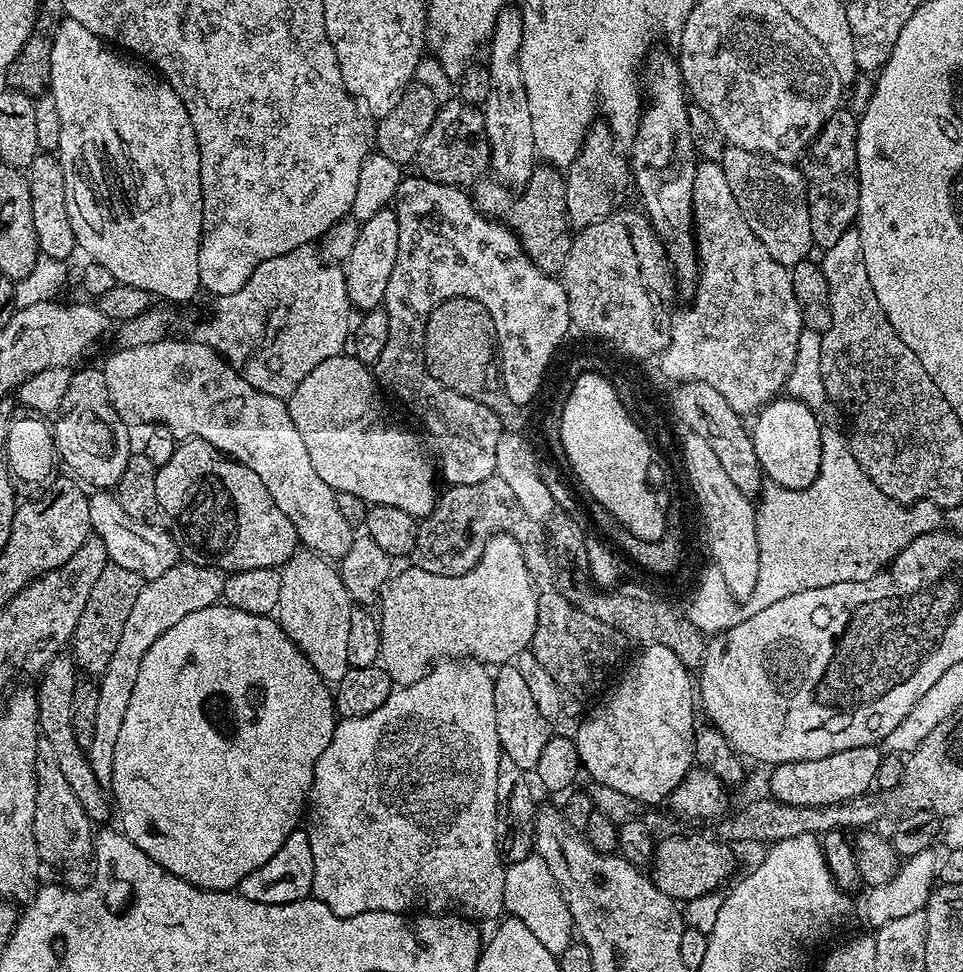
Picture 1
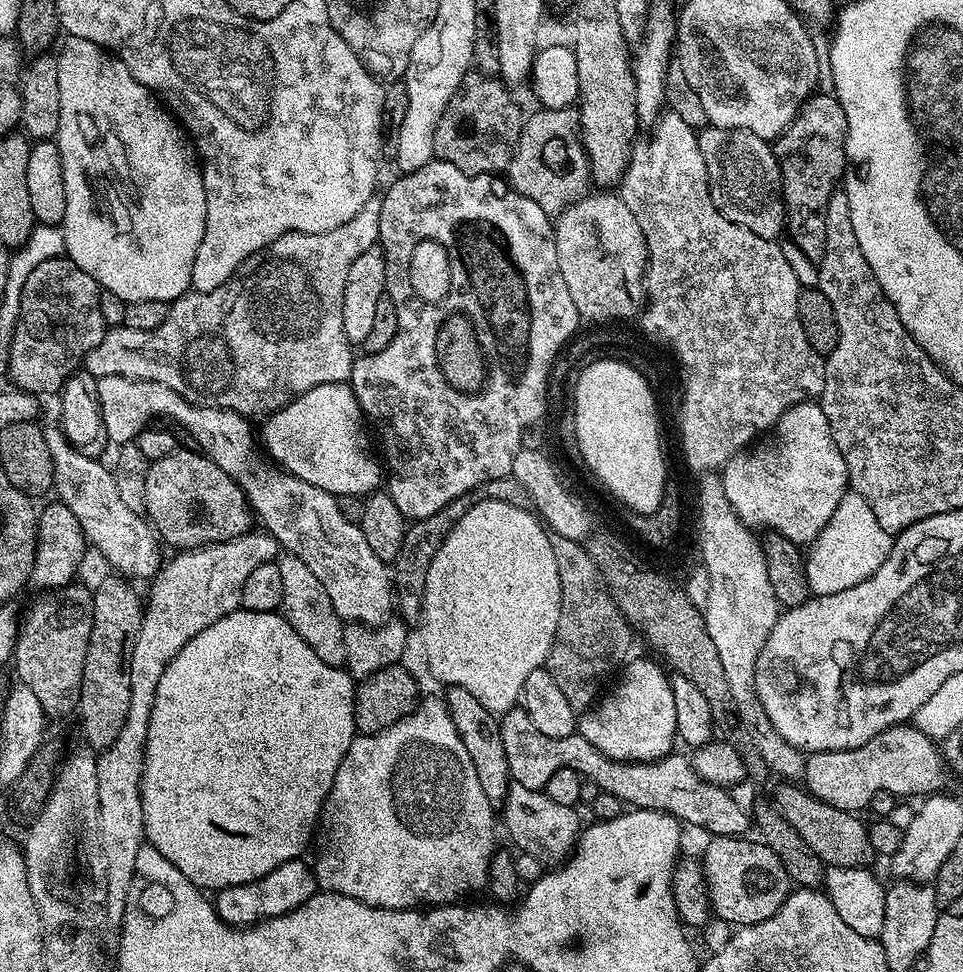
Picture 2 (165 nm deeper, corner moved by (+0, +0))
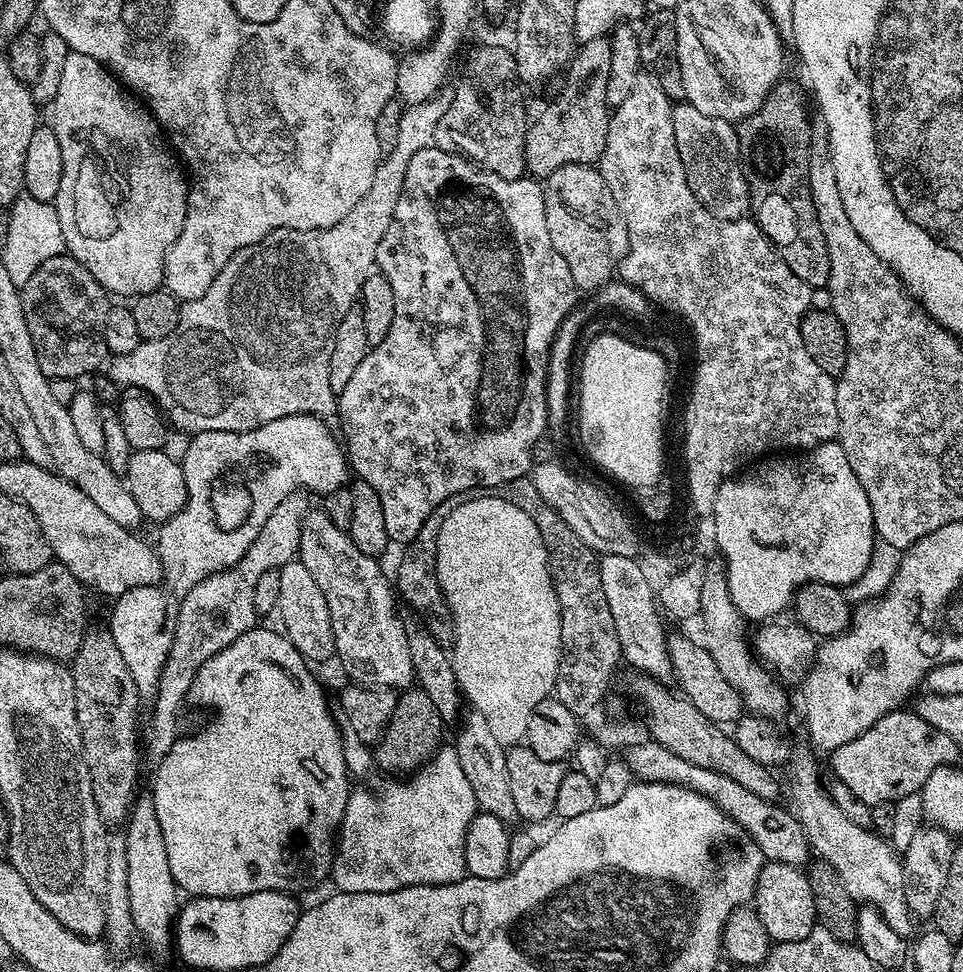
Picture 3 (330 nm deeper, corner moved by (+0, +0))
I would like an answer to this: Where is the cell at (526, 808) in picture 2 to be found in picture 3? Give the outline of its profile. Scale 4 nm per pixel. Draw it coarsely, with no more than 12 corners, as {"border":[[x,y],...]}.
{"border":[[482,714],[459,721],[454,747],[477,809],[517,819],[505,745]]}

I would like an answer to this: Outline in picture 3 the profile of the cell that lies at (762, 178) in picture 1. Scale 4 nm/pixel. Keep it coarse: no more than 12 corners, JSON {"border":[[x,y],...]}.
{"border":[[672,106],[690,190],[719,220],[750,212],[740,133]]}

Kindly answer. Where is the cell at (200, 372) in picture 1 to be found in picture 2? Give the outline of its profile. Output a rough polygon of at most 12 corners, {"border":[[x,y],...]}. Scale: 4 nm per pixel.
{"border":[[101,376],[107,443],[159,416],[236,479],[349,624],[394,612],[389,565],[332,493],[260,460],[249,417]]}

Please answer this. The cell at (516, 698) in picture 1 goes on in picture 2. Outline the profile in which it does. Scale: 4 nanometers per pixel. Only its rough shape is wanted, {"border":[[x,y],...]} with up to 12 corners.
{"border":[[522,706],[499,717],[513,781],[558,770],[621,805],[709,837],[743,837],[750,812],[687,755],[615,760],[586,738],[546,738]]}

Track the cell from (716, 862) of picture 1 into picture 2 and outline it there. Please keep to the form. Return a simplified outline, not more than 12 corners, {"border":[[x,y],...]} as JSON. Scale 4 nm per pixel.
{"border":[[714,836],[702,871],[711,911],[766,922],[790,881],[759,839]]}

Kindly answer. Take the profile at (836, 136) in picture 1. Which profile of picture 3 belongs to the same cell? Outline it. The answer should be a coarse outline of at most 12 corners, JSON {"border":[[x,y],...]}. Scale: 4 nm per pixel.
{"border":[[781,82],[739,125],[754,219],[813,290],[830,250],[808,181],[813,125]]}

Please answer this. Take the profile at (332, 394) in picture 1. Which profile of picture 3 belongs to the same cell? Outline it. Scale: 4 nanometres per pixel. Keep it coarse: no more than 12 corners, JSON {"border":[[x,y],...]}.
{"border":[[319,416],[195,433],[159,525],[180,588],[232,568],[278,502],[350,480]]}

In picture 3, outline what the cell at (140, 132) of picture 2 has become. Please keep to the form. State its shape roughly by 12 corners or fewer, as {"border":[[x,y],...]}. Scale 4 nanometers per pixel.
{"border":[[69,51],[50,126],[67,255],[164,283],[189,181],[156,117]]}

